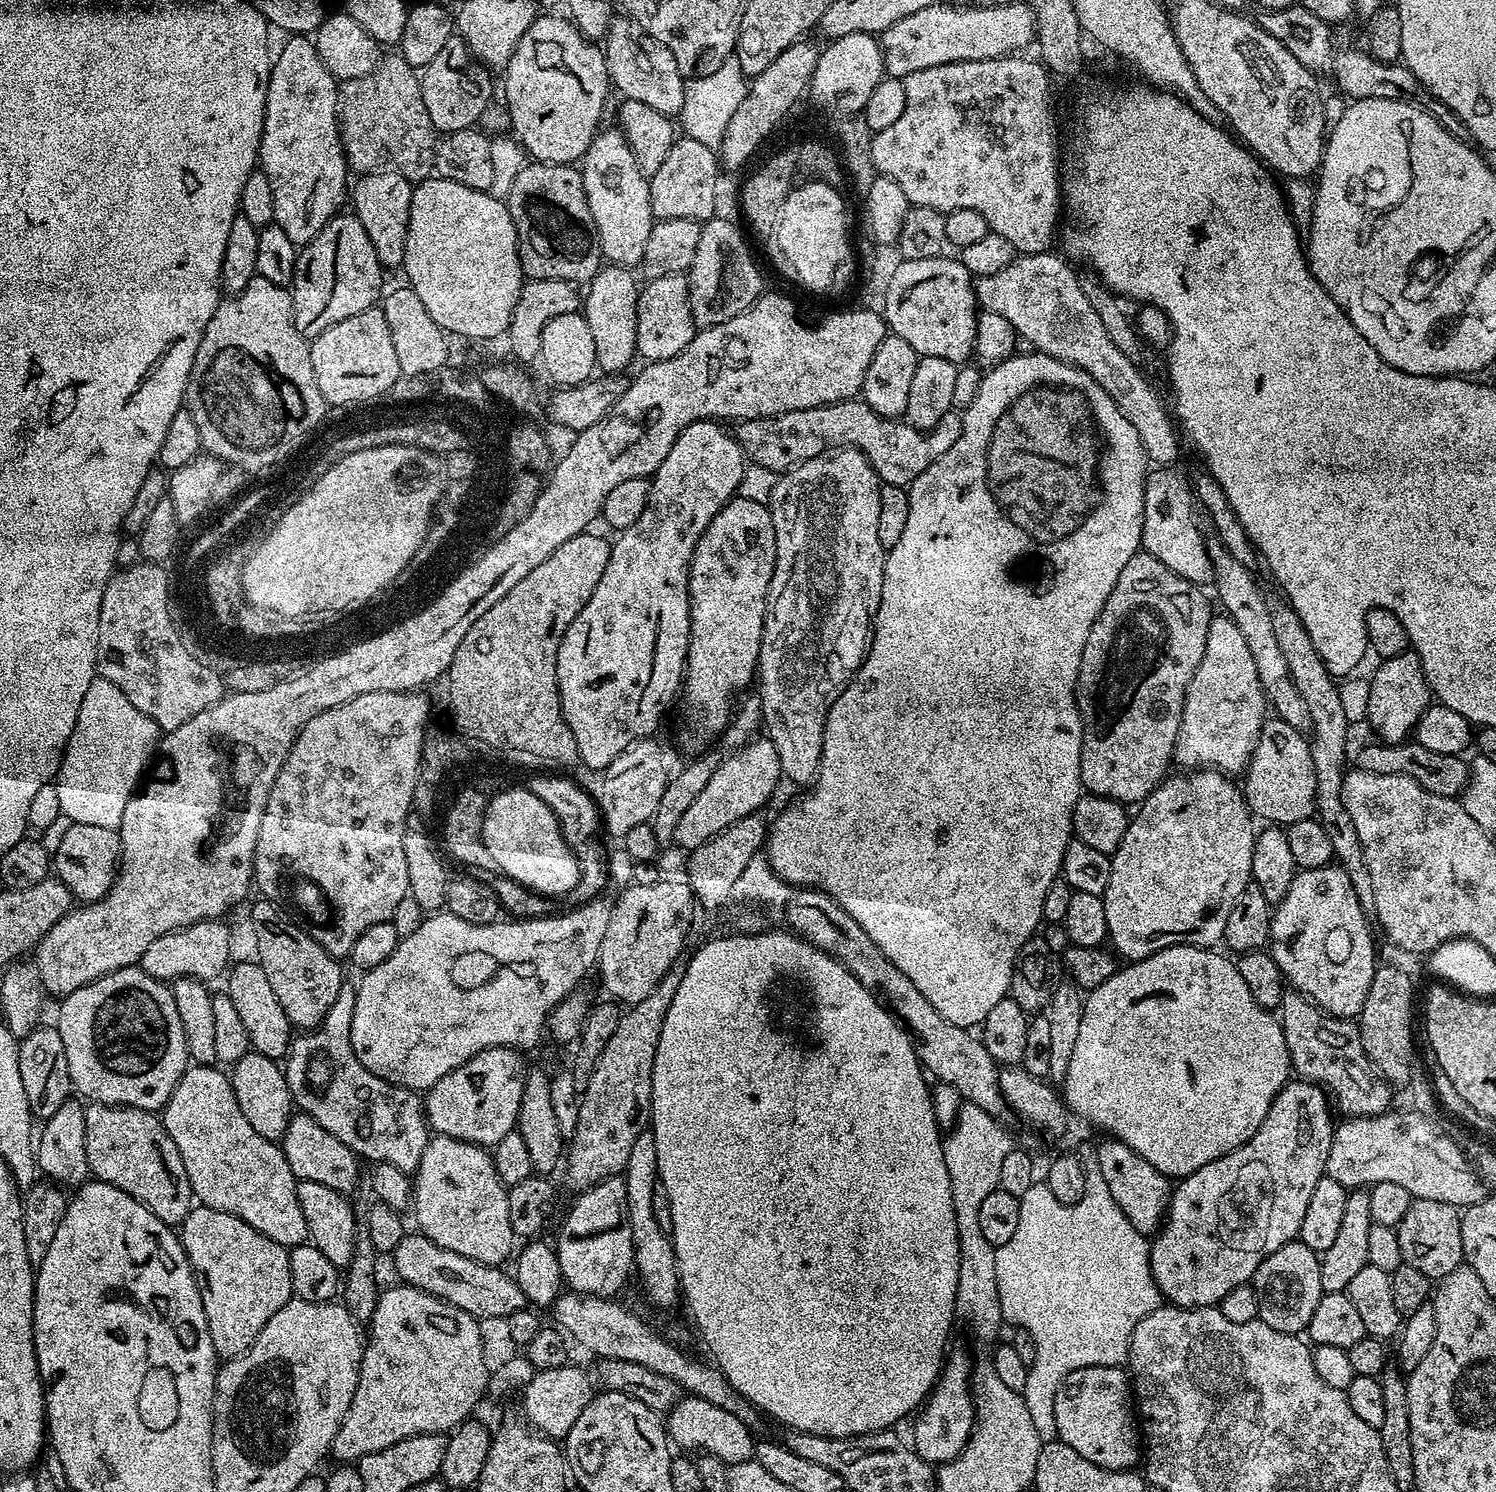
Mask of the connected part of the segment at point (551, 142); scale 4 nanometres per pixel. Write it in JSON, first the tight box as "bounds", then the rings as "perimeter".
{"bounds":[502,14,610,165],"perimeter":[[[540,14],[526,34],[522,34],[502,75],[510,128],[525,153],[541,164],[575,165],[601,127],[600,115],[610,91],[607,62],[601,45],[583,36],[571,20],[555,14]]]}

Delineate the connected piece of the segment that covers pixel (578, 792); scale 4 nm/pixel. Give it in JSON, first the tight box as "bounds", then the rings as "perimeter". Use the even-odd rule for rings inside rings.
{"bounds":[526,772,608,909],"perimeter":[[[540,772],[532,775],[526,782],[526,787],[531,790],[542,802],[546,802],[551,812],[559,822],[560,832],[568,848],[575,854],[579,862],[580,876],[578,882],[564,897],[565,907],[573,909],[589,901],[597,899],[608,882],[608,856],[602,840],[604,825],[597,801],[572,781],[562,778],[560,774]]]}

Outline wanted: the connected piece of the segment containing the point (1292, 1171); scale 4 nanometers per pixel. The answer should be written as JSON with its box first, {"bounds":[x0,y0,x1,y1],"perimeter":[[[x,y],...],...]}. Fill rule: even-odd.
{"bounds":[1148,1079,1334,1308],"perimeter":[[[1293,1079],[1284,1085],[1283,1090],[1276,1095],[1274,1102],[1268,1107],[1266,1118],[1260,1123],[1260,1129],[1256,1131],[1254,1138],[1250,1138],[1238,1150],[1202,1166],[1202,1170],[1194,1170],[1194,1174],[1183,1177],[1177,1183],[1180,1185],[1177,1188],[1175,1185],[1171,1189],[1168,1211],[1162,1221],[1162,1227],[1151,1237],[1148,1249],[1152,1277],[1158,1286],[1161,1297],[1169,1305],[1178,1308],[1211,1308],[1219,1305],[1220,1300],[1226,1298],[1226,1294],[1230,1294],[1230,1290],[1251,1281],[1258,1266],[1264,1261],[1264,1257],[1270,1255],[1274,1250],[1278,1250],[1278,1246],[1286,1246],[1291,1240],[1299,1237],[1302,1218],[1306,1218],[1306,1206],[1310,1206],[1310,1194],[1314,1194],[1314,1186],[1318,1186],[1320,1177],[1325,1175],[1324,1163],[1326,1154],[1330,1150],[1334,1127],[1332,1116],[1334,1117],[1334,1112],[1330,1107],[1330,1097],[1319,1084],[1313,1084],[1310,1080]]]}

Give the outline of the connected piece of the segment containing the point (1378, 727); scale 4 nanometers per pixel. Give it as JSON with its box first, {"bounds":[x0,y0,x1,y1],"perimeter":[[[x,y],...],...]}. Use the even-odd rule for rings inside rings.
{"bounds":[1367,650,1430,744],"perimeter":[[[1411,650],[1380,662],[1376,673],[1370,676],[1370,702],[1367,723],[1386,744],[1403,744],[1413,735],[1418,718],[1428,709],[1430,689],[1418,654]]]}

